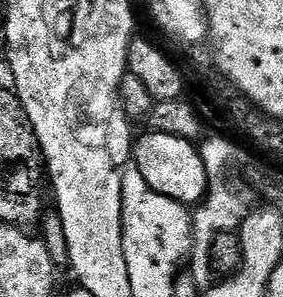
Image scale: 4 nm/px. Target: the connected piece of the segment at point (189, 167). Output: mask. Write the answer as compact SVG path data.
M149 130L134 141L131 158L152 191L186 206L195 206L205 199L208 186L205 164L198 147L192 141L177 135Z

